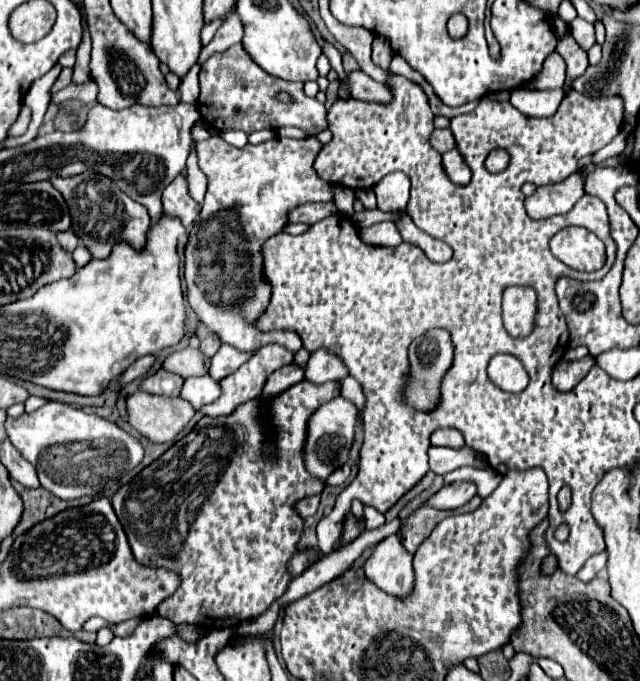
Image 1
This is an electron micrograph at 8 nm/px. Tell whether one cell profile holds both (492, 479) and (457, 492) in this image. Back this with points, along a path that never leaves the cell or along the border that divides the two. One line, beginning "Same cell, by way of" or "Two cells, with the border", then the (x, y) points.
Two cells, with the border (445, 484), (452, 484), (457, 482), (472, 482), (475, 483), (477, 486), (477, 494)

